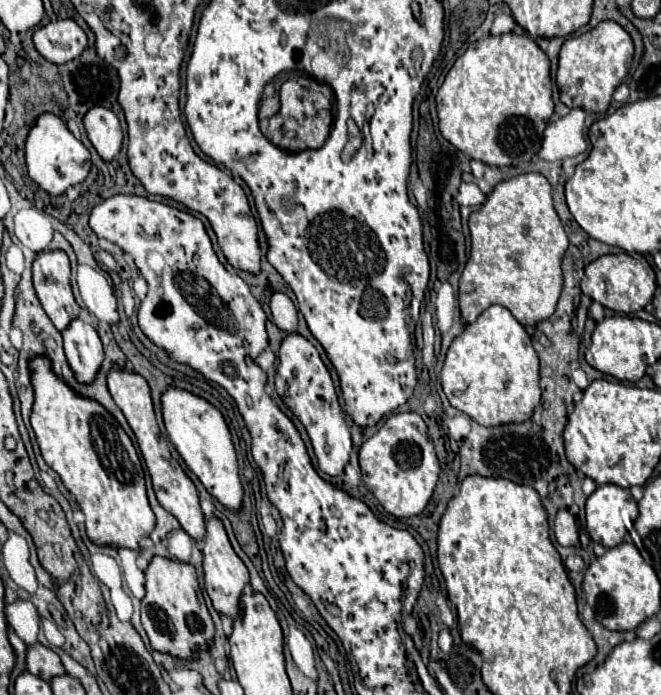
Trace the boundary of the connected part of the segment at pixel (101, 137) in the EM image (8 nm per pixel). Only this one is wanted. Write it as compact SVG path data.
M103 106L91 108L85 116L85 130L91 144L105 162L113 160L119 154L123 146L123 130L119 118L111 110Z

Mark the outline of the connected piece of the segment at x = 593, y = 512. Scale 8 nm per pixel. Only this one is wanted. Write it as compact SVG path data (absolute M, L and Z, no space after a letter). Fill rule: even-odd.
M613 484L597 486L597 490L587 498L585 512L587 512L587 532L591 540L597 544L603 544L605 548L613 548L621 544L625 534L633 528L632 516L639 515L637 502L632 499L629 490L621 486L613 486Z

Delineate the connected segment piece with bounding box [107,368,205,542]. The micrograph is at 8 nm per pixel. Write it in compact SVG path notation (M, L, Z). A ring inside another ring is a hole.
M113 368L107 376L107 382L109 382L109 392L115 400L115 404L121 408L121 412L125 414L131 430L135 432L137 436L137 444L139 444L139 450L143 454L143 460L147 464L147 470L151 474L151 480L153 480L153 488L155 488L155 494L157 494L157 500L159 504L169 510L181 524L181 528L193 538L193 540L203 540L205 538L205 518L203 518L203 512L199 508L199 496L197 496L197 490L193 486L193 482L189 480L189 476L181 470L181 466L177 464L177 468L169 462L169 450L167 450L167 444L165 440L161 438L161 432L159 432L159 426L157 426L157 420L155 420L155 412L153 412L153 402L151 402L151 392L149 392L149 384L143 376L135 374L135 372L123 372L121 368Z

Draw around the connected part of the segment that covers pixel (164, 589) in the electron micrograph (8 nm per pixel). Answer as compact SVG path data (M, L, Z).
M153 558L145 572L145 598L141 600L141 622L153 650L179 660L193 660L197 650L209 648L215 636L215 626L203 602L195 568L177 560Z

